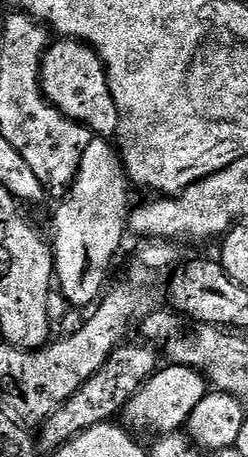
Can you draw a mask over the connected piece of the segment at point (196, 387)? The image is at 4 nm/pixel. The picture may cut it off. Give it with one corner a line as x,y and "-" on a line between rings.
162,365
131,396
123,411
124,425
133,432
146,430
152,436
180,431
188,423
191,412
195,412
195,404
199,404
206,393
207,379
204,374
186,366

